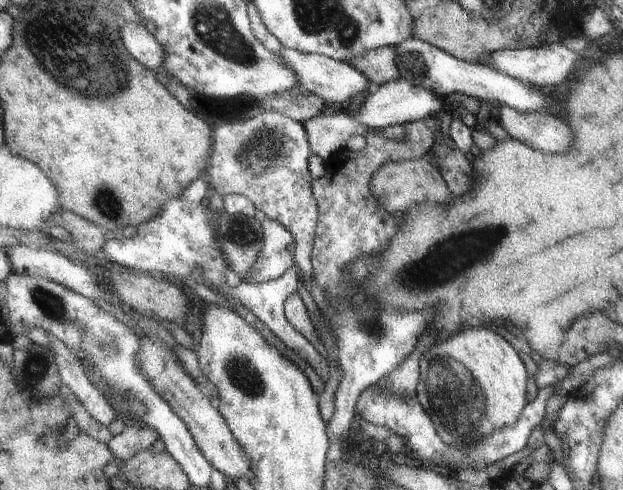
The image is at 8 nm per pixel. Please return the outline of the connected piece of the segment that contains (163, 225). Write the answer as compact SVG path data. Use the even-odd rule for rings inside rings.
M205 178L195 180L195 184L187 186L187 190L179 198L169 200L163 206L163 210L159 212L159 216L155 216L147 224L141 224L133 238L121 238L121 240L107 242L107 246L105 246L107 258L111 260L111 264L119 264L119 266L125 266L125 268L135 268L141 274L159 272L159 274L165 274L165 276L171 276L171 278L179 278L181 282L195 280L197 284L207 286L215 294L219 292L219 296L223 296L223 298L237 300L243 308L247 308L253 316L257 316L269 330L273 330L275 336L279 336L289 348L293 348L301 358L305 358L317 370L317 374L323 378L323 382L327 382L329 366L327 366L325 354L319 352L287 320L285 304L293 294L297 294L297 288L299 288L299 268L297 266L289 268L285 272L285 276L281 276L277 280L263 282L263 284L241 282L235 288L227 284L225 270L229 266L227 266L225 254L221 250L221 244L217 240L217 228L219 228L219 222L221 222L225 212L223 210L217 212L209 204L203 202L209 186L211 184Z

